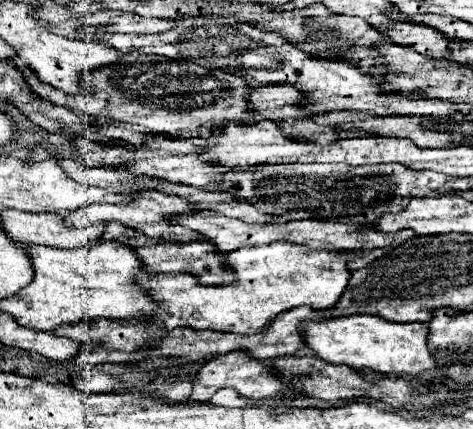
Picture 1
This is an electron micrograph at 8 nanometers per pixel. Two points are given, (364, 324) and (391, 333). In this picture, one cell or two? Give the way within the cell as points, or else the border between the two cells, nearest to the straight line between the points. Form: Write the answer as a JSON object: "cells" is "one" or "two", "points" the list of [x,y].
{"cells":"one","points":[[378,330]]}

